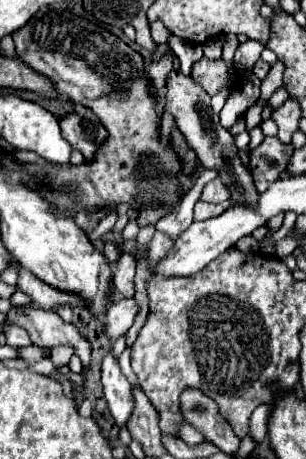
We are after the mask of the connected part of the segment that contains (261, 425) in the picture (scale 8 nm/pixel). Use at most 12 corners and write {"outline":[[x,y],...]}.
{"outline":[[259,405],[251,415],[249,435],[257,443],[267,437],[273,405]]}

